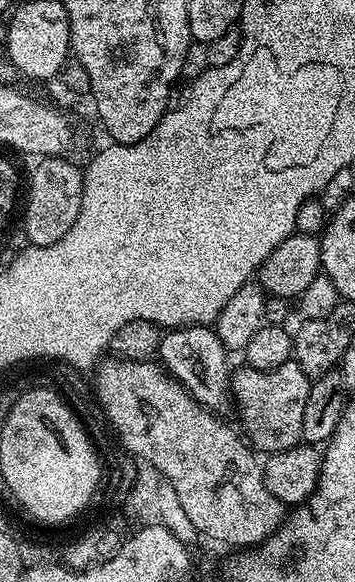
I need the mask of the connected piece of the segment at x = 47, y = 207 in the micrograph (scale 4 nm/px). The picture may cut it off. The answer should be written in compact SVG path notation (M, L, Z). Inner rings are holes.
M43 157L31 171L31 184L27 187L27 208L21 219L30 246L48 247L61 241L61 237L73 229L73 221L77 221L83 196L83 173L78 166L75 168L69 162L65 157Z

